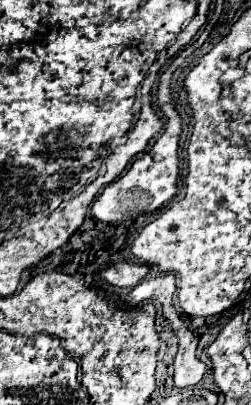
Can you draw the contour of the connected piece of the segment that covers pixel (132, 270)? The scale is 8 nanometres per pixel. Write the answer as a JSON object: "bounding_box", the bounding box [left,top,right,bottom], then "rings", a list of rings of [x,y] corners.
{"bounding_box":[100,262,148,288],"rings":[[[120,262],[120,268],[108,266],[100,272],[102,280],[120,288],[134,288],[146,274],[148,274],[146,264],[132,264],[132,262]]]}

